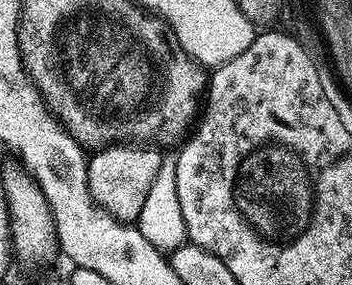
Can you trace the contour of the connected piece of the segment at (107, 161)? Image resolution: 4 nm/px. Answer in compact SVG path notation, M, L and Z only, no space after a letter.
M109 146L88 157L88 191L92 204L99 206L115 221L139 222L142 203L158 175L165 158L156 147Z

